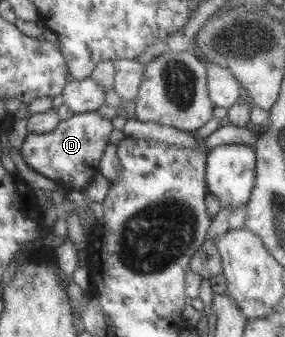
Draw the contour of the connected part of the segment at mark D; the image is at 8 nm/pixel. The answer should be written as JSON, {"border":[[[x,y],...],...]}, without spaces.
{"border":[[[97,111],[74,114],[49,132],[29,133],[21,147],[25,163],[39,174],[51,179],[62,189],[84,193],[91,180],[99,174],[99,164],[112,134],[116,133],[112,120]]]}

